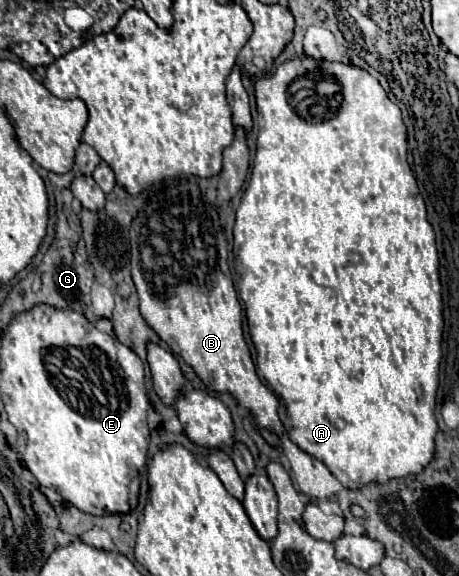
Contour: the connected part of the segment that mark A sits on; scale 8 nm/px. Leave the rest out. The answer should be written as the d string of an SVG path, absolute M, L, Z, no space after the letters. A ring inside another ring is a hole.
M302 56L298 60L290 60L278 66L276 74L264 80L256 80L254 88L260 132L252 178L235 217L233 236L236 257L233 266L236 279L233 280L238 295L246 306L248 330L258 354L258 378L266 386L270 386L278 398L282 398L282 408L288 412L288 418L280 420L288 432L288 438L300 450L324 462L328 470L342 482L344 488L356 490L364 484L384 484L392 478L420 474L424 466L428 466L428 462L434 458L434 438L438 434L434 400L442 360L442 284L438 272L438 250L434 232L426 220L426 206L418 192L410 164L406 160L406 128L402 124L400 108L388 100L380 82L372 78L366 70L352 64L310 60Z

